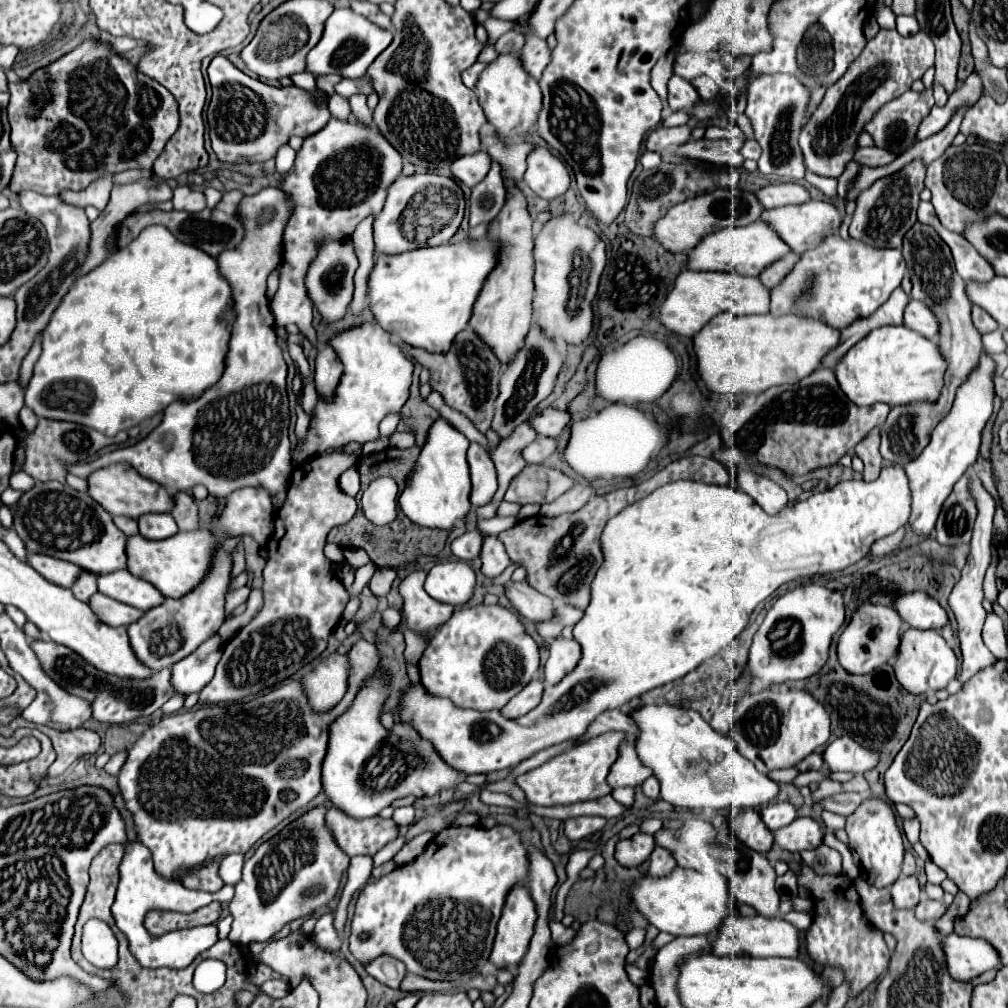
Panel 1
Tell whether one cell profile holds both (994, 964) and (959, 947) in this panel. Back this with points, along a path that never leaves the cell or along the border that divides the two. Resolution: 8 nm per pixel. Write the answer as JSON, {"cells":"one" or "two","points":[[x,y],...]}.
{"cells":"one","points":[[976,954]]}

